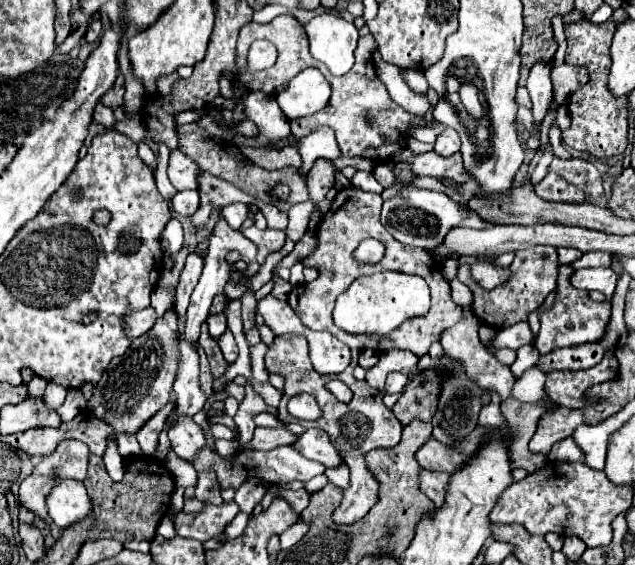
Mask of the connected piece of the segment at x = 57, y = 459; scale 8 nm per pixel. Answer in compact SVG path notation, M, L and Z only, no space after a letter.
M66 440L66 442L60 442L58 444L58 450L54 450L54 454L50 456L44 456L32 470L32 474L20 484L20 504L26 506L28 510L36 512L38 516L42 516L50 526L52 526L52 536L54 538L60 538L60 530L58 526L52 524L52 520L48 518L48 512L46 512L46 494L52 490L52 486L56 482L60 482L62 478L76 478L76 480L84 480L86 478L86 468L88 468L88 456L90 456L90 450L84 442L78 442L78 440Z

